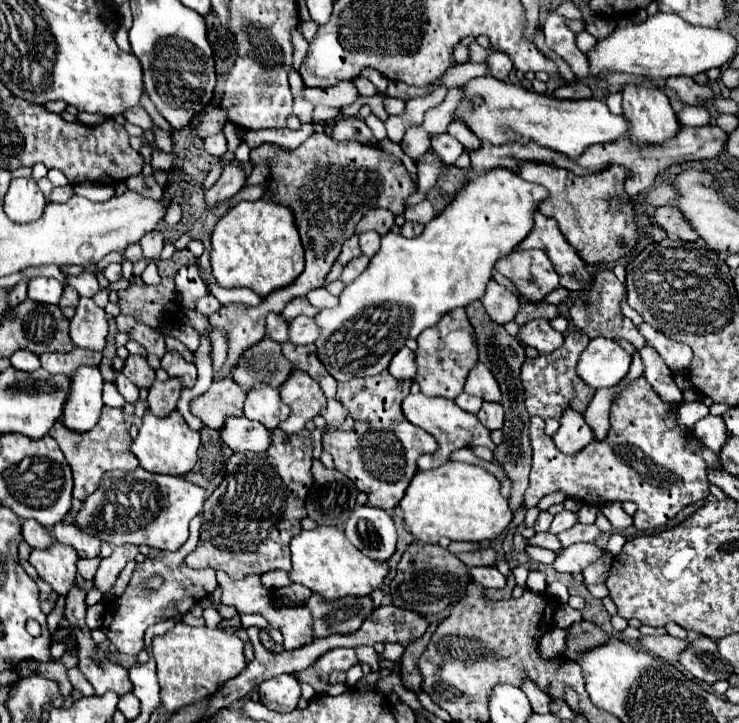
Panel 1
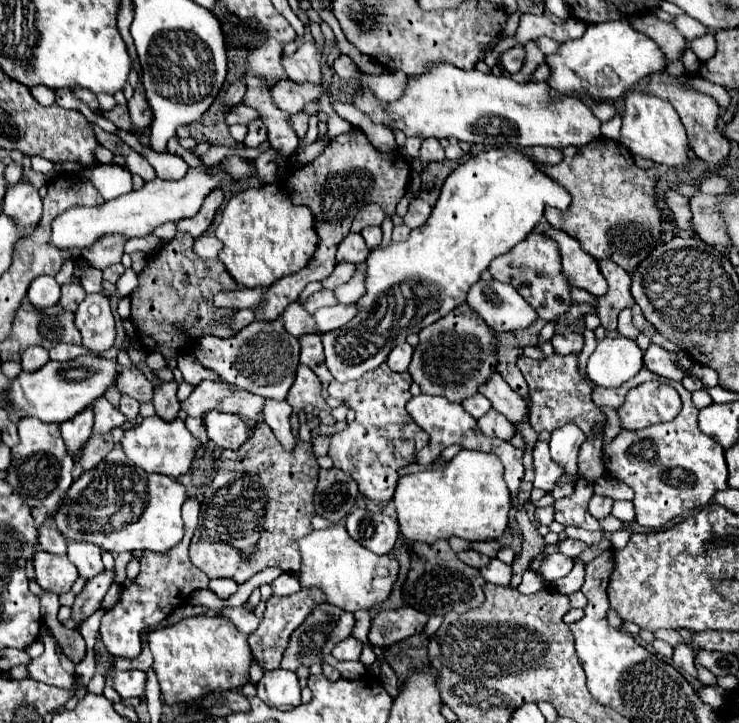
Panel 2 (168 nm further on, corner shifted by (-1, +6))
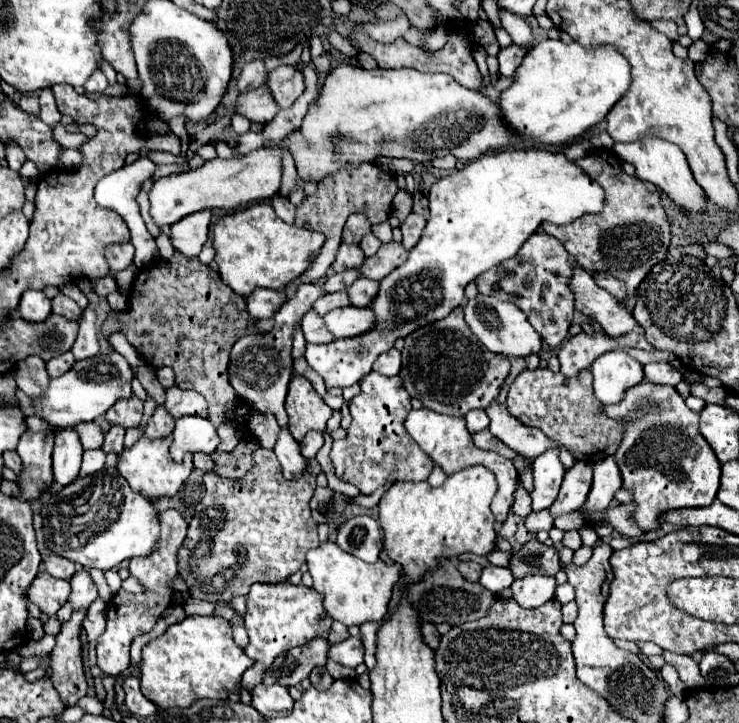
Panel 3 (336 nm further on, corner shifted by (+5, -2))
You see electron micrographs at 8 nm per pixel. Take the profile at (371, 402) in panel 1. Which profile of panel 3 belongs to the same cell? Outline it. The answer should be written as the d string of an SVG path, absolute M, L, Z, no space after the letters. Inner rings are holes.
M368 373L360 381L360 395L350 401L352 425L348 435L334 441L330 459L336 469L336 477L356 485L362 495L372 495L380 485L390 481L424 481L432 471L432 459L412 441L404 429L404 419L410 413L410 395L402 387L398 377L384 377L380 373Z

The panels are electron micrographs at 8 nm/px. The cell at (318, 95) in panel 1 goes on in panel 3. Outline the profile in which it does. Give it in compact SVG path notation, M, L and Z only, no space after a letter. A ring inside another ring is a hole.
M262 85L250 93L242 93L236 101L234 111L248 117L250 121L270 123L278 113L278 105L274 103L274 97L268 91L268 87Z

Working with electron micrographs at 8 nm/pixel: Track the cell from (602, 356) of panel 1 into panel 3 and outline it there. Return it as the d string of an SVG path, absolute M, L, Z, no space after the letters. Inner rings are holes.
M608 351L596 357L590 371L594 373L594 395L604 405L618 403L628 387L644 379L642 365L624 351Z

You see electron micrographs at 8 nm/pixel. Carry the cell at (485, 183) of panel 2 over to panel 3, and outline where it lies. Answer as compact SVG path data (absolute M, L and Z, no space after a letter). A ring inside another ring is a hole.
M512 149L500 151L496 155L484 155L482 159L476 159L466 167L438 179L430 189L428 201L430 217L420 241L410 249L408 261L380 281L380 293L372 299L370 309L376 315L374 327L356 337L334 339L322 345L306 345L304 359L314 371L324 377L328 389L344 389L358 383L366 373L372 371L376 357L394 347L396 339L404 339L416 329L448 317L456 307L462 305L464 287L480 273L514 257L516 251L524 245L524 241L532 233L536 233L542 221L566 225L582 217L584 213L600 213L604 203L604 191L574 161L566 159L562 153L550 153L542 149Z

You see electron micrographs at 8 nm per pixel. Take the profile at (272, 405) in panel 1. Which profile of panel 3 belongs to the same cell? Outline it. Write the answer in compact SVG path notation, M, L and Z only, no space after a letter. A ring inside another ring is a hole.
M282 427L278 433L278 441L274 445L274 453L282 465L282 473L286 479L298 479L306 469L306 459L300 455L300 447L294 441L288 427Z

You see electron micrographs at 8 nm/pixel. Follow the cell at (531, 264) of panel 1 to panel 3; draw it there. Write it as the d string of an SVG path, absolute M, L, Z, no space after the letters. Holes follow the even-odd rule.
M534 233L512 259L476 277L476 285L480 293L494 295L520 307L526 313L530 325L542 335L542 339L550 347L558 347L566 341L568 329L572 325L574 295L568 289L572 265L576 265L576 261L566 253L560 241L548 237L546 233Z

